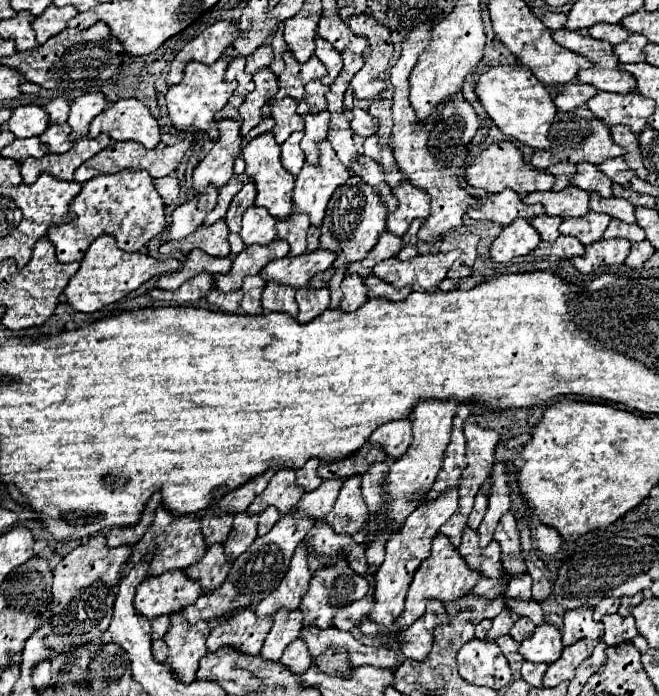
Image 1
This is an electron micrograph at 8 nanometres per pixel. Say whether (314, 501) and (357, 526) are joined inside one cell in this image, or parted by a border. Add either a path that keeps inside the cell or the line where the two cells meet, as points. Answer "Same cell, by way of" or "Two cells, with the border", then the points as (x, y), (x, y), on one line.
Two cells, with the border (325, 519), (326, 515), (332, 510), (332, 507), (334, 506), (336, 499), (338, 498), (340, 489), (343, 487), (345, 478)

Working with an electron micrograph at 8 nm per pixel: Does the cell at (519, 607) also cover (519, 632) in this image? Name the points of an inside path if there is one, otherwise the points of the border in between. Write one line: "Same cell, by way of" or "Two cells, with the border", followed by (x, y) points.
Two cells, with the border (519, 616), (527, 617), (528, 619), (530, 619), (530, 621), (532, 621), (532, 623), (534, 623), (535, 626)

